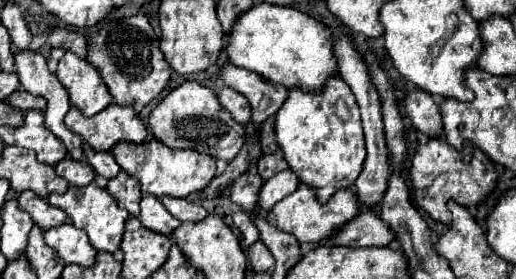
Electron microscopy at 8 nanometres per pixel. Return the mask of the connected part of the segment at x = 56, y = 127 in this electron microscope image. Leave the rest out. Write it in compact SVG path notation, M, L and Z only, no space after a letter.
M20 51L16 53L16 73L20 77L20 85L34 93L34 95L42 95L46 101L48 101L48 107L46 107L46 127L66 145L68 149L68 157L70 159L76 159L80 163L84 163L84 151L82 151L82 137L80 135L74 135L66 125L64 125L64 115L68 113L70 109L70 101L68 101L68 95L66 95L66 89L62 87L62 83L58 83L58 77L54 73L48 71L48 65L46 65L46 59L40 55L40 53L34 53L34 51Z

